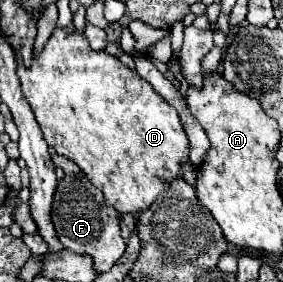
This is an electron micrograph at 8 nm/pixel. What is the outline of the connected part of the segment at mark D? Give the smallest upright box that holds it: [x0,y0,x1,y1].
[18,28,188,212]

